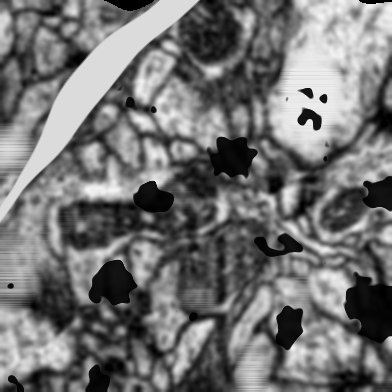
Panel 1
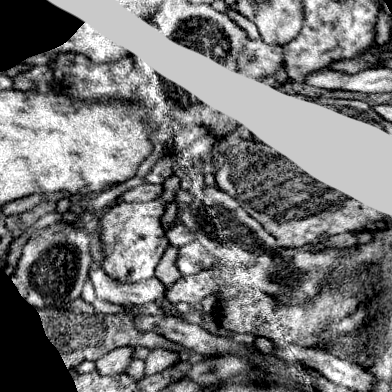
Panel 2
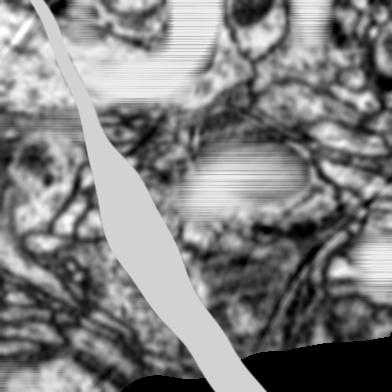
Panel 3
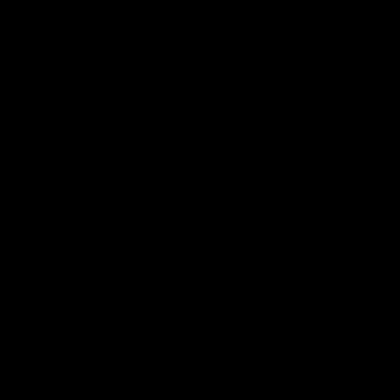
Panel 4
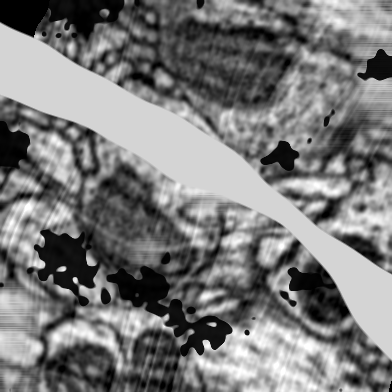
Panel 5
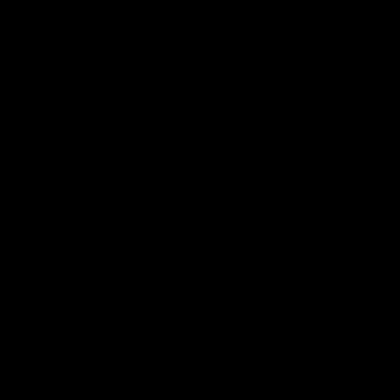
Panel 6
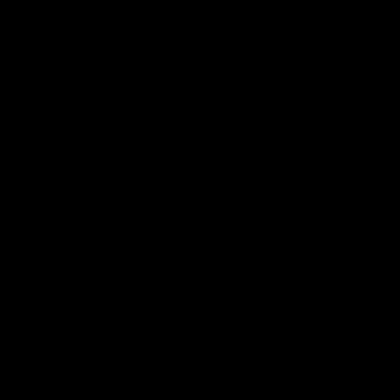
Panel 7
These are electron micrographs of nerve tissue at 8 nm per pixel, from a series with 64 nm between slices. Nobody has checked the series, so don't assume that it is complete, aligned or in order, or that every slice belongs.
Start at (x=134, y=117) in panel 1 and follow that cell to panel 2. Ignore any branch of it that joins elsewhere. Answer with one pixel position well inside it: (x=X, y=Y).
(x=168, y=272)

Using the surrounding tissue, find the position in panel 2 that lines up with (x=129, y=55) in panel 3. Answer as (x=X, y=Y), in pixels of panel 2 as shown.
(x=134, y=113)

